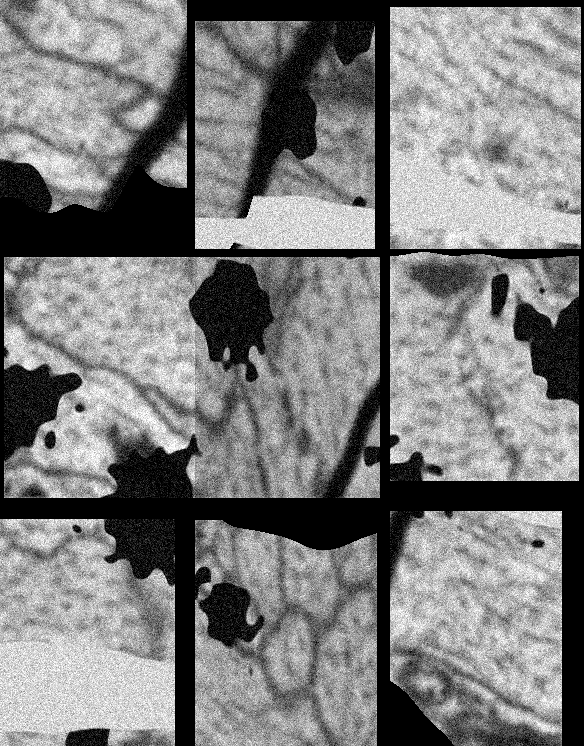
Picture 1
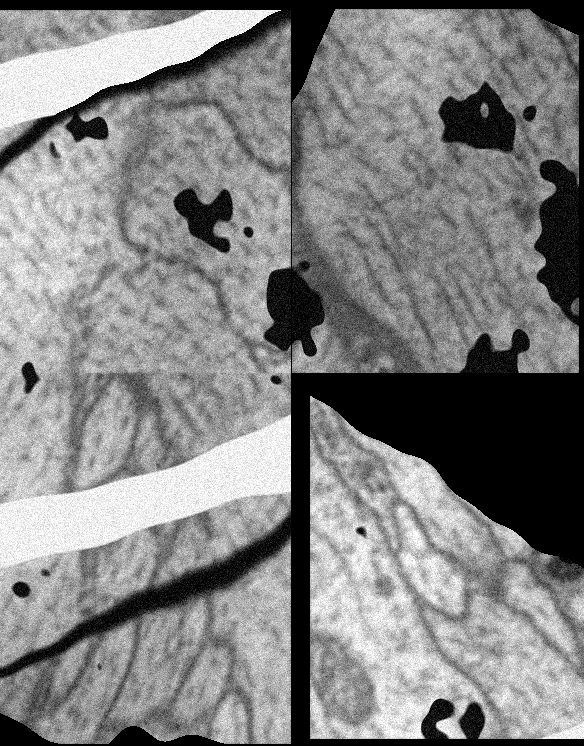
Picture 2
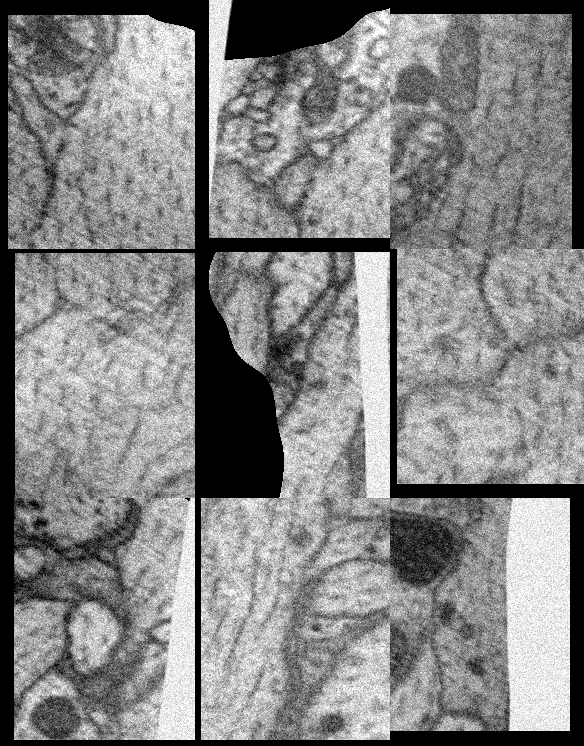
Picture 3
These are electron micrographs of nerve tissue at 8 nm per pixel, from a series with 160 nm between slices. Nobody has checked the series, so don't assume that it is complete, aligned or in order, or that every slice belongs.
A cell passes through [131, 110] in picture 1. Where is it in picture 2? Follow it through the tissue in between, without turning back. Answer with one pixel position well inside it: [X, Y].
[437, 579]

